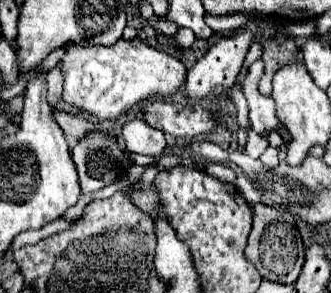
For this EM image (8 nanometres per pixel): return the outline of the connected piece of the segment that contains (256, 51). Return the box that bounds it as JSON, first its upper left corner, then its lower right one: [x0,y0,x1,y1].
[236,42,262,83]

